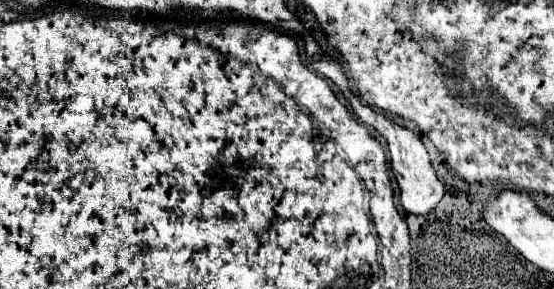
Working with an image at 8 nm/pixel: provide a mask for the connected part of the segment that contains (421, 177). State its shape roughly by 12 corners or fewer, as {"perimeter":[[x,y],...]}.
{"perimeter":[[337,60],[331,78],[361,122],[387,140],[391,170],[409,214],[445,194],[419,134],[361,104]]}

